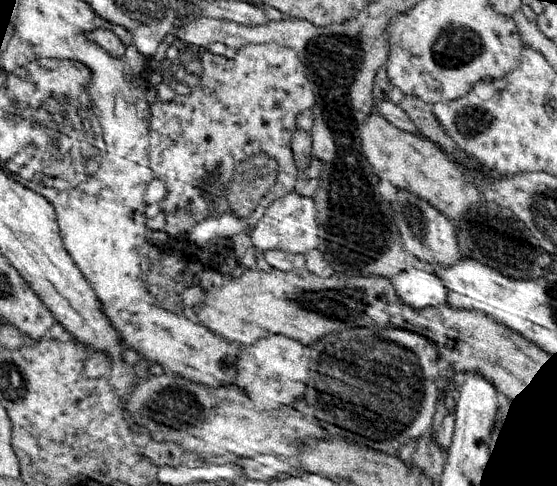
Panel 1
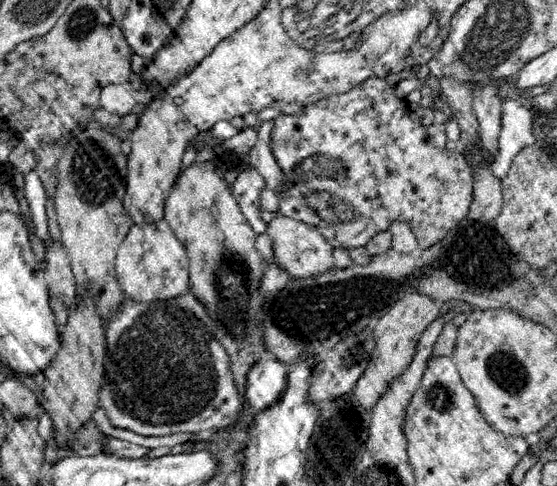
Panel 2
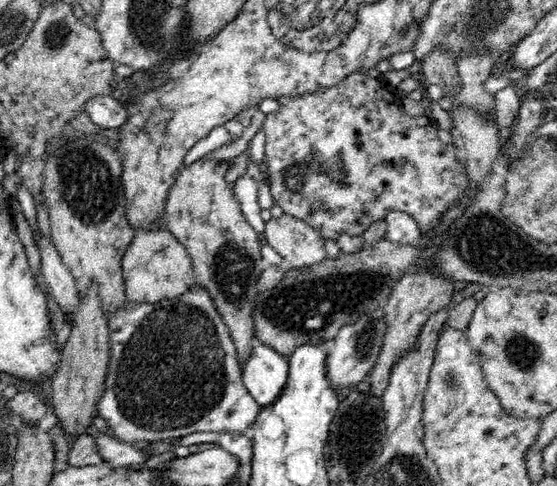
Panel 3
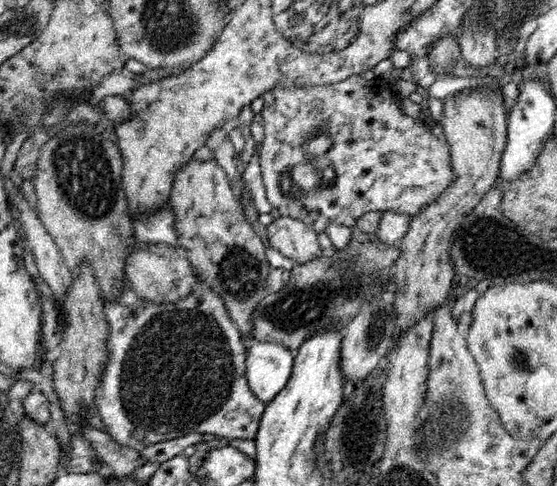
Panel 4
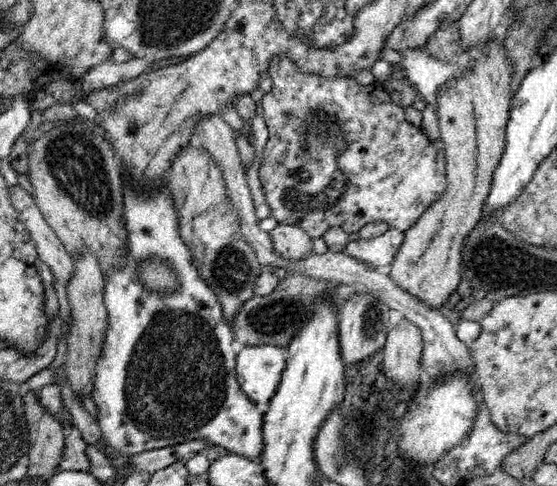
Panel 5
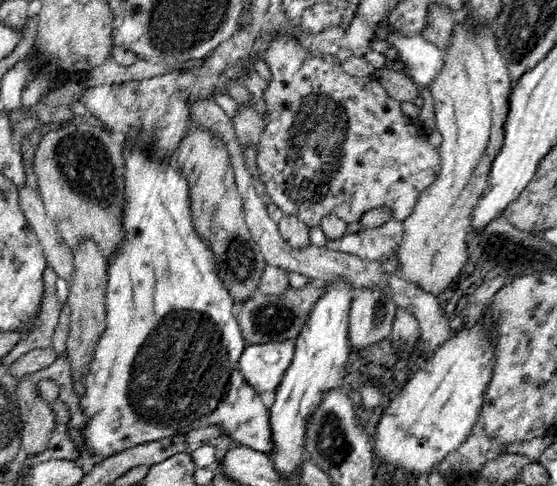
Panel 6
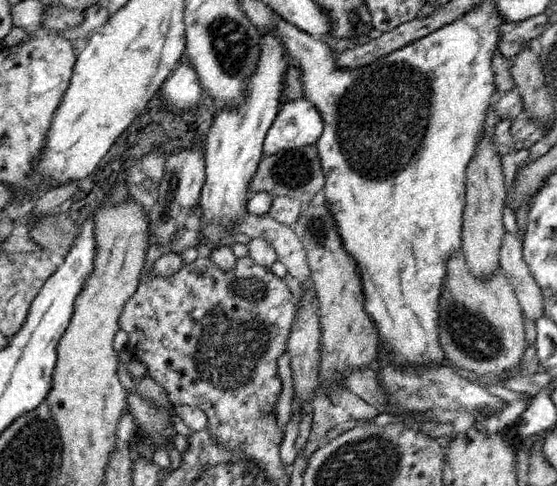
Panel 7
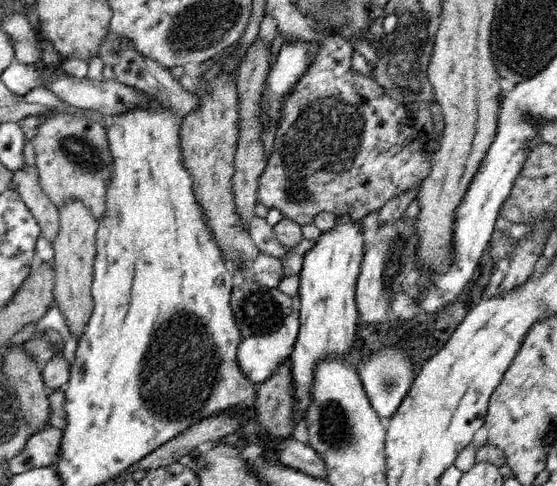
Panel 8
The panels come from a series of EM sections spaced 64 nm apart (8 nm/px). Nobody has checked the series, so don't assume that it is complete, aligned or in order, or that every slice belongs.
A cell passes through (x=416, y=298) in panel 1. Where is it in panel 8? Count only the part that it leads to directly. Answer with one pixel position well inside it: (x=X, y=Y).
(x=259, y=357)

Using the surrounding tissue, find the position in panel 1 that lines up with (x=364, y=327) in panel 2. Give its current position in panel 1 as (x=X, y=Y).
(x=379, y=187)

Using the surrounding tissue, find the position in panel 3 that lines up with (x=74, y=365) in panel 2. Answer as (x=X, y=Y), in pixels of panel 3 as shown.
(x=81, y=378)

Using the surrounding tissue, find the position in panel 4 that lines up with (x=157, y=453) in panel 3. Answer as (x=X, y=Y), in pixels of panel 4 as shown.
(x=163, y=455)

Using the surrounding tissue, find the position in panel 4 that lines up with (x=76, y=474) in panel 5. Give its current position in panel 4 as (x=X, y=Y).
(x=71, y=477)

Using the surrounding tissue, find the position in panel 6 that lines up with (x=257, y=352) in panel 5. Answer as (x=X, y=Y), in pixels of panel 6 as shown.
(x=264, y=349)

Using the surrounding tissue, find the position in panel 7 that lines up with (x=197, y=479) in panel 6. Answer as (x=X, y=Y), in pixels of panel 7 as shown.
(x=368, y=6)

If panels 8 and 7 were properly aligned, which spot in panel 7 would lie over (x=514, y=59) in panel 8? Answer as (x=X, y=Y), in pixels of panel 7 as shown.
(x=39, y=426)

